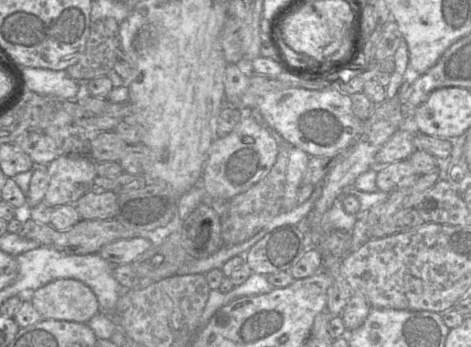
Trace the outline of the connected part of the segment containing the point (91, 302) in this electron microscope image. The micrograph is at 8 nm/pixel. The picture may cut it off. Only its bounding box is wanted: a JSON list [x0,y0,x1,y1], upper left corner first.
[26,279,99,323]

